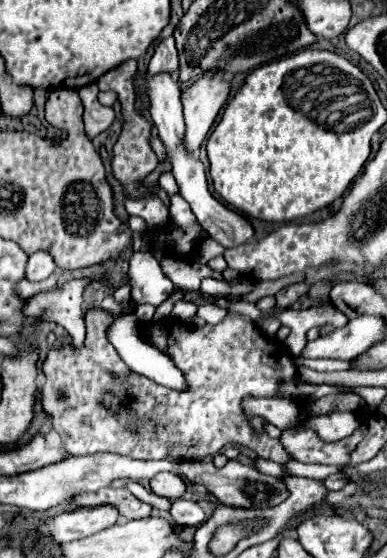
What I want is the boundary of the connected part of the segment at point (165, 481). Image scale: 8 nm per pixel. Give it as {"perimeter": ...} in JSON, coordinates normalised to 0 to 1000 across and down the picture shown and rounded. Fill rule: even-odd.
{"perimeter":[[[408,848],[388,858],[388,876],[408,891],[429,894],[465,894],[481,884],[481,866],[465,851],[450,848]]]}

